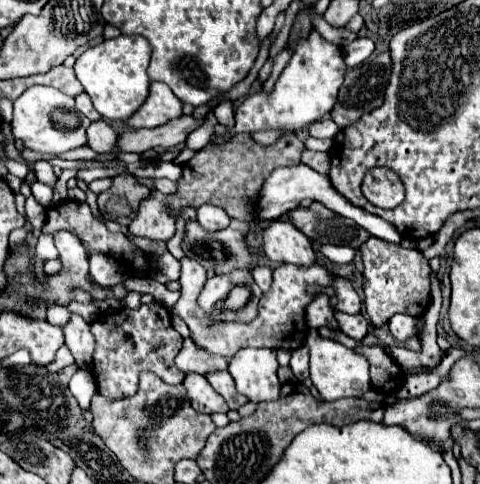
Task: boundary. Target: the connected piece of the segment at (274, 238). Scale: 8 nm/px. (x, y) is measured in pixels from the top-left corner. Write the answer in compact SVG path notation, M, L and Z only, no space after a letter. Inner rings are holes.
M275 221L265 229L263 251L275 263L313 265L317 261L311 241L289 221Z

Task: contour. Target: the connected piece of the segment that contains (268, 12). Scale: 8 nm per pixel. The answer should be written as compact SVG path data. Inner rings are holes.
M271 5L271 7L263 9L263 11L261 11L261 15L257 17L257 35L259 35L259 47L261 47L263 39L265 39L265 37L267 37L267 35L273 31L273 23L275 23L277 13L279 13L279 11L275 11L275 9L273 9L273 5Z

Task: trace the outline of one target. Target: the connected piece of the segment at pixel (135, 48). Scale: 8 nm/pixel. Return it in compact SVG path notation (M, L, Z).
M119 35L115 39L107 39L95 47L89 47L75 63L77 79L83 89L91 97L93 107L107 121L127 121L147 99L149 95L149 55L151 45L145 37Z

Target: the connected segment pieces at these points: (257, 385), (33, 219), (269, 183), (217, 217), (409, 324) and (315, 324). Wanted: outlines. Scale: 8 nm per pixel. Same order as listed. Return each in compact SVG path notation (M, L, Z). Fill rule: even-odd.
M241 349L229 361L229 373L237 391L253 403L279 399L281 381L277 369L275 349Z
M29 197L27 203L25 203L25 219L31 225L33 235L39 233L41 227L43 227L43 223L45 223L45 207L39 205L33 197Z
M303 163L297 165L297 167L277 167L277 169L269 175L269 179L265 181L265 187L261 189L261 201L259 201L259 205L257 205L257 209L259 209L259 211L257 211L257 217L261 217L261 219L281 217L281 215L285 215L287 211L295 209L303 199L311 199L311 201L323 203L325 207L333 209L335 213L353 219L357 225L365 227L371 235L383 239L383 241L401 243L401 239L403 239L403 237L397 233L397 229L395 229L391 223L387 223L385 219L381 219L381 217L377 217L377 215L369 215L367 211L363 211L363 209L351 205L349 201L341 199L341 195L333 189L333 185L329 183L327 177L319 175L315 169L311 169L309 165L303 165Z
M201 205L197 209L197 221L201 227L205 227L207 231L219 231L229 227L231 219L229 215L221 209L221 207L213 207L213 205Z
M405 313L393 315L393 319L389 319L387 327L397 341L405 341L409 335L415 333L415 317L405 315Z
M319 293L315 295L315 299L309 303L309 309L305 309L307 313L307 325L311 329L319 329L319 327L329 327L329 329L337 329L337 321L333 317L333 309L329 307L329 297Z

